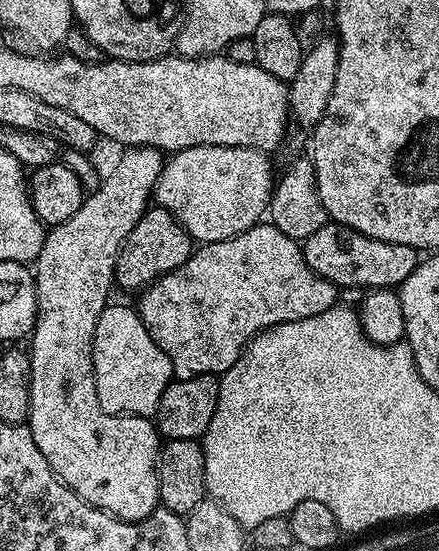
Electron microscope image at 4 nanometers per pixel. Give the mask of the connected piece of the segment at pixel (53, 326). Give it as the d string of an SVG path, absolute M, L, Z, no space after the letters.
M147 145L130 147L114 165L110 177L103 176L98 188L83 200L80 211L72 219L53 226L40 247L40 255L33 262L34 286L38 314L34 331L28 341L30 355L30 419L29 427L40 455L48 459L52 471L80 499L95 509L103 509L122 521L142 521L153 509L159 508L158 500L158 451L160 434L153 420L131 417L120 413L105 413L100 407L94 382L94 336L96 319L105 311L110 297L110 285L115 284L114 270L118 252L124 239L140 223L154 196L154 188L162 174L164 153L149 149Z

